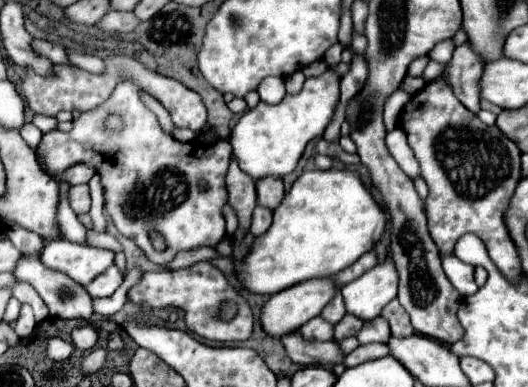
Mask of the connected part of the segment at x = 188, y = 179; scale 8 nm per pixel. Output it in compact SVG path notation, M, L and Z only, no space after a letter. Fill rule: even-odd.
M120 82L114 94L98 108L88 110L74 118L74 126L70 132L54 130L44 134L38 150L48 166L50 172L66 170L76 164L86 164L96 170L104 190L104 214L114 222L120 234L134 240L138 248L152 260L154 264L166 266L174 260L176 252L180 250L194 250L200 246L216 248L226 236L226 220L222 216L222 206L228 202L226 190L226 170L230 164L230 146L226 140L218 140L216 144L196 144L196 142L178 142L170 134L162 130L156 116L142 104L140 88L132 82ZM116 114L122 118L120 130L108 130L106 120L108 116ZM198 182L206 182L206 188L198 188ZM156 232L164 238L166 250L156 250L150 242L150 234Z

